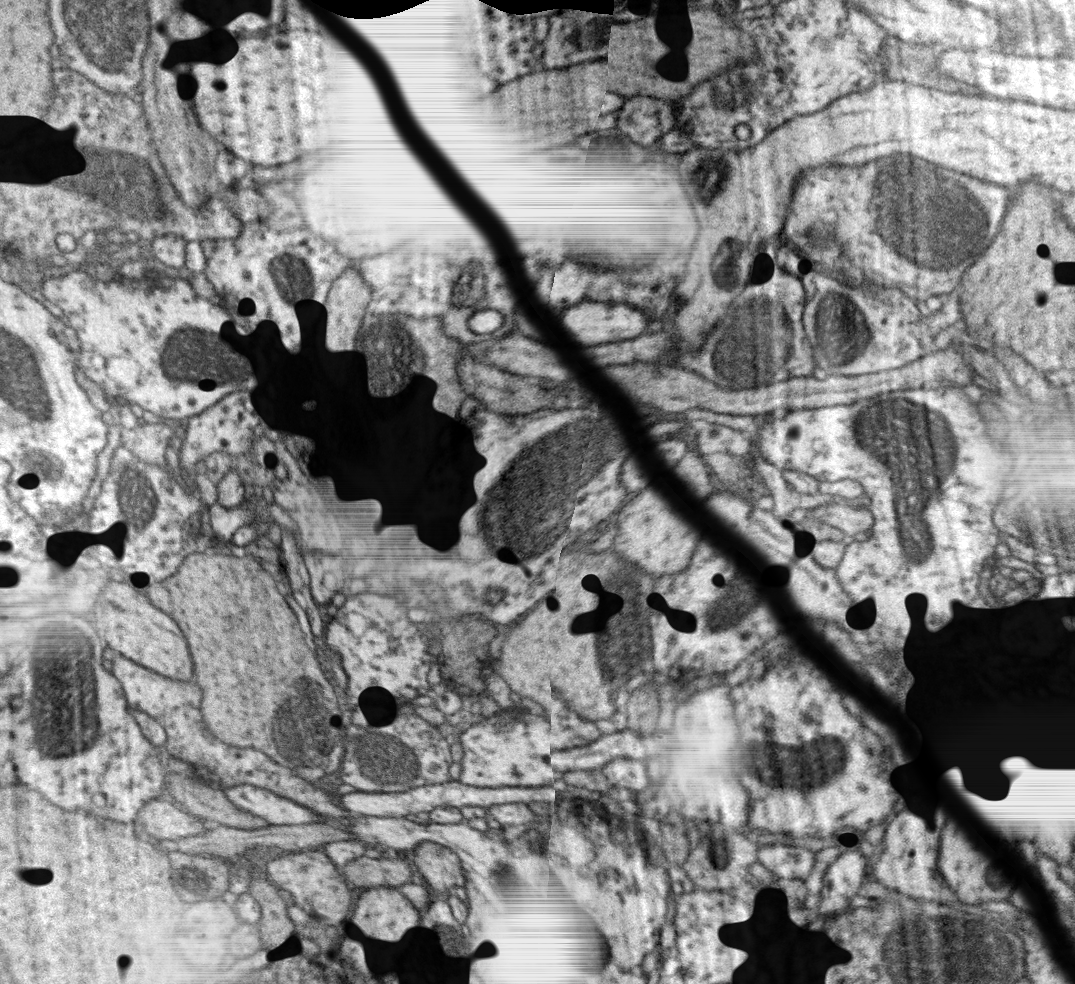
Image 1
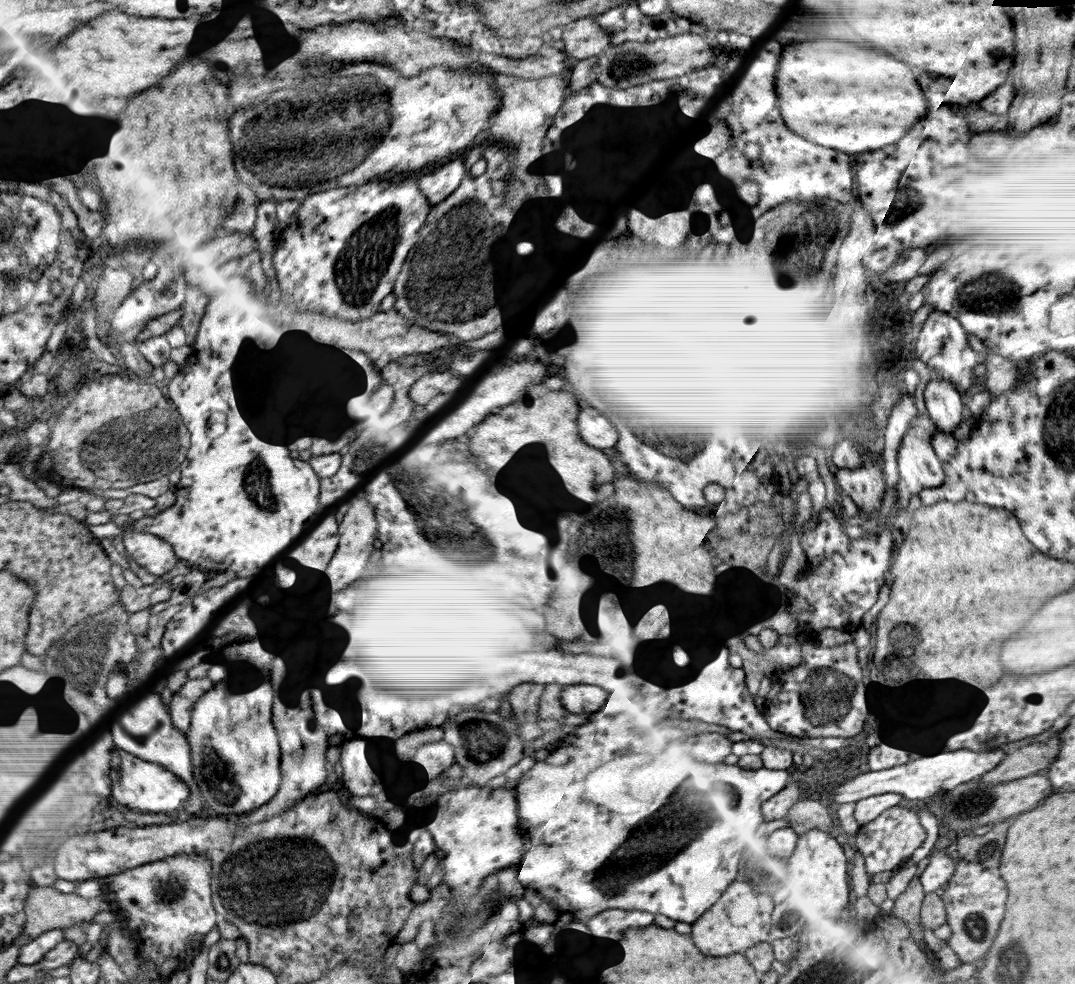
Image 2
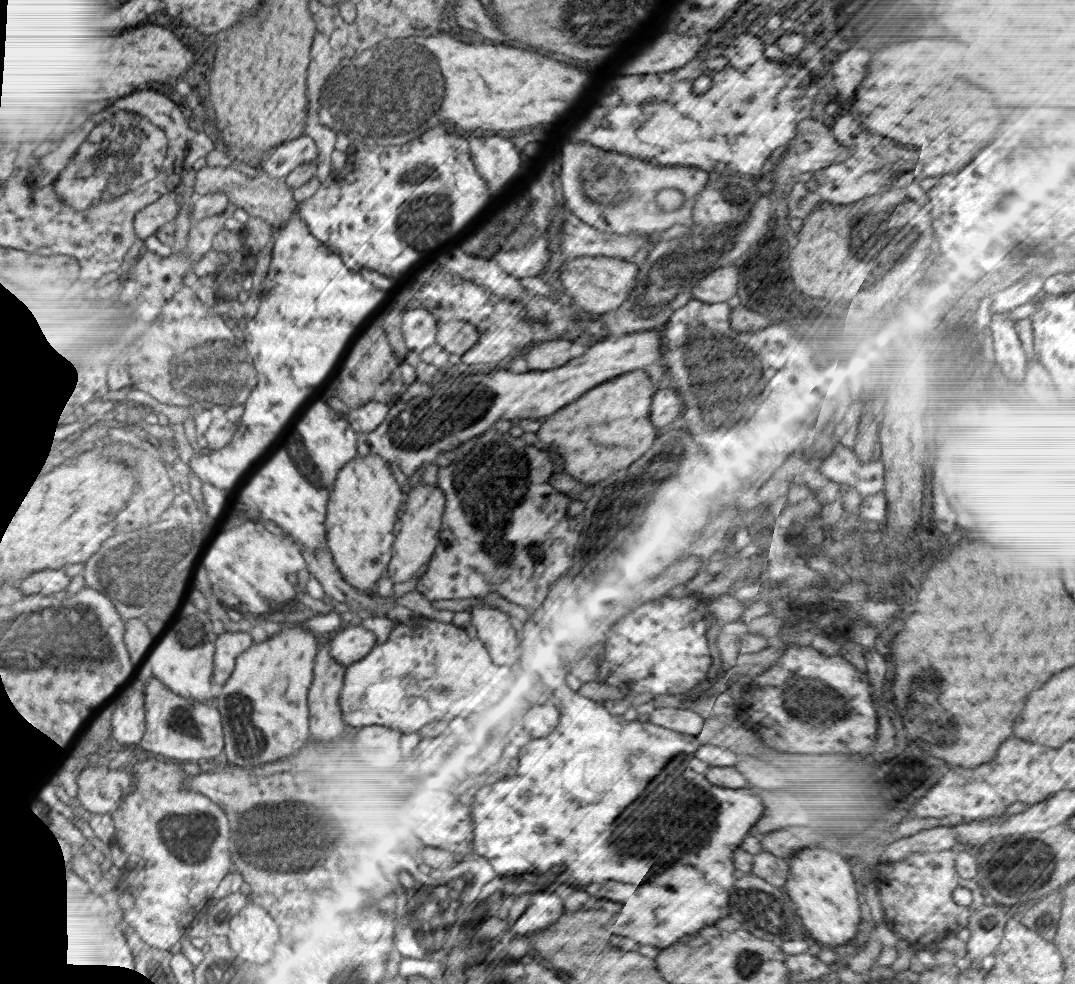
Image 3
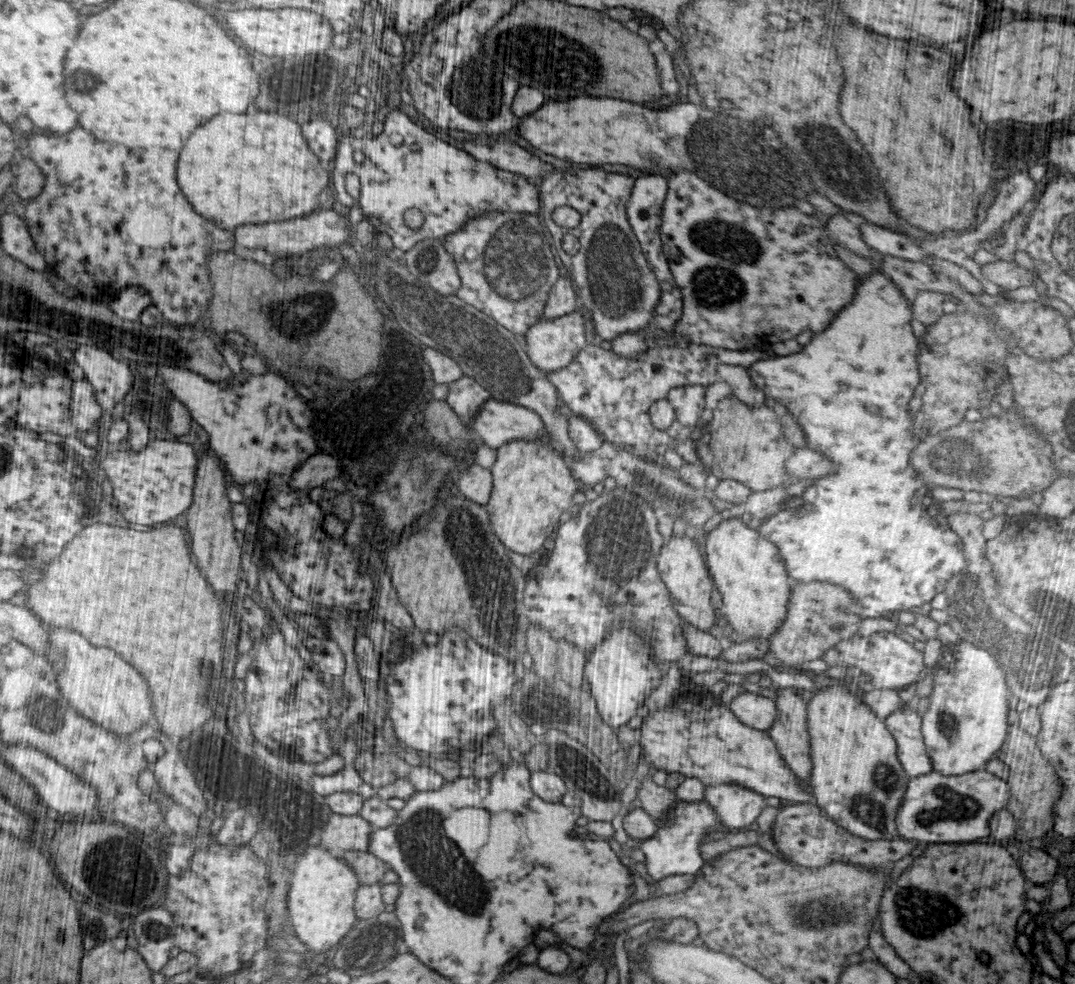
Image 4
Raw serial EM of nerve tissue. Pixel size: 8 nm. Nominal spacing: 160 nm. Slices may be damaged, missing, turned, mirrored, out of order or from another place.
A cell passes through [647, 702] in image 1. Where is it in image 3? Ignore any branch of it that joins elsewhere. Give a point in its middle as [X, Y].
[559, 607]

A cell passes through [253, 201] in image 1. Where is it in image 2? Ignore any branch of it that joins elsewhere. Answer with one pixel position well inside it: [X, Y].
[991, 146]

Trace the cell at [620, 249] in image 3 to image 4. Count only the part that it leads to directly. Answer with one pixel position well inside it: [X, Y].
[562, 297]

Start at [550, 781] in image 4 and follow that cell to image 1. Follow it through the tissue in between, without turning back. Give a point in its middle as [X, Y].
[631, 775]

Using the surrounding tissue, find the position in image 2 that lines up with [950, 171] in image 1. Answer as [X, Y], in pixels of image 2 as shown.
[292, 86]

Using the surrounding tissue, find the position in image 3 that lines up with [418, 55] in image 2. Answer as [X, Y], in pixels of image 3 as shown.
[467, 35]

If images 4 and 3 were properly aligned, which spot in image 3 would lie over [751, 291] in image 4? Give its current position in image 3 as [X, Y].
[389, 224]

